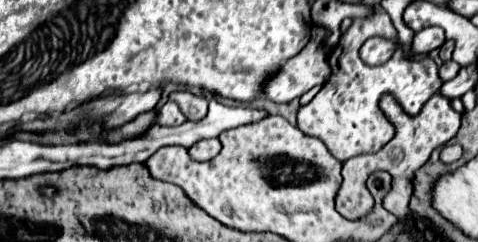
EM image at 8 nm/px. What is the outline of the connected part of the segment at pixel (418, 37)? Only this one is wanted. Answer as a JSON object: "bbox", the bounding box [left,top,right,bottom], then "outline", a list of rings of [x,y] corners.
{"bbox":[412,27,444,55],"outline":[[[426,27],[414,35],[412,53],[414,55],[430,53],[432,49],[438,49],[442,45],[444,45],[444,29],[442,27]]]}

